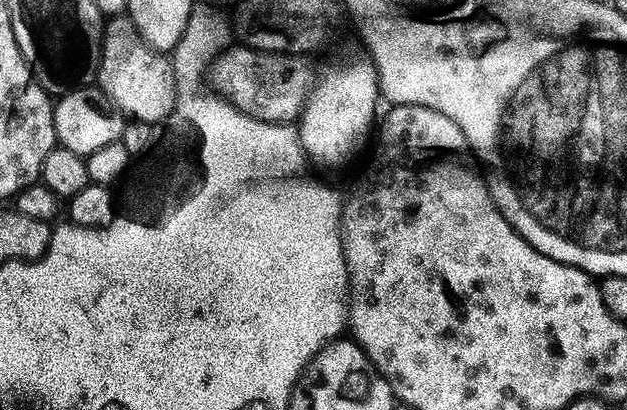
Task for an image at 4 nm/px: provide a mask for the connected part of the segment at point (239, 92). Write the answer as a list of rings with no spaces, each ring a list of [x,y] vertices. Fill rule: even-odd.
[[[230,46],[213,59],[213,63],[209,65],[207,72],[211,77],[212,91],[229,101],[234,108],[239,109],[243,114],[268,124],[292,125],[305,109],[305,100],[313,91],[315,83],[313,68],[305,60],[308,59],[304,55],[290,56],[288,52],[260,52],[254,48]]]

